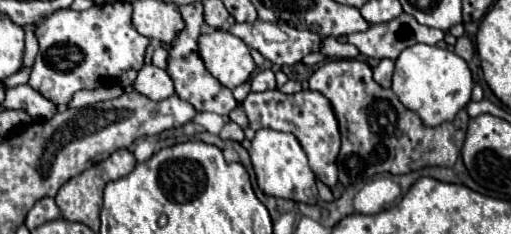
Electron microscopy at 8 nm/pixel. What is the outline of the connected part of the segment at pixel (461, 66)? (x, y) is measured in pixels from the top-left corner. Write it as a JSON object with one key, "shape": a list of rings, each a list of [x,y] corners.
{"shape":[[[417,43],[413,47],[407,47],[397,57],[391,89],[407,109],[415,111],[421,117],[425,125],[439,125],[451,121],[455,113],[469,103],[473,77],[467,63],[453,51]]]}

